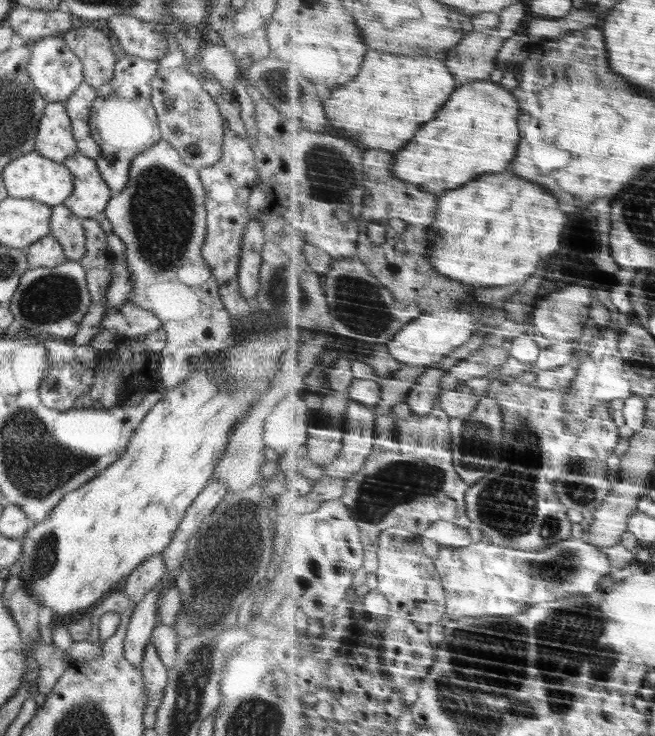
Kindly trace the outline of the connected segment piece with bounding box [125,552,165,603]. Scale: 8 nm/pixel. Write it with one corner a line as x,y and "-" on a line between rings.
159,552
145,560
126,578
126,597
140,603
146,593
153,590
165,573
163,554

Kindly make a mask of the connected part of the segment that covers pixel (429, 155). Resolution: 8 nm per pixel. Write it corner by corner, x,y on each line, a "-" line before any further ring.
489,79
461,85
450,97
450,104
442,108
438,120
426,124
426,128
410,140
412,148
404,148
395,156
396,177
441,198
482,174
504,172
518,156
522,140
518,128
518,116
522,116
520,110
520,101
505,83
497,84

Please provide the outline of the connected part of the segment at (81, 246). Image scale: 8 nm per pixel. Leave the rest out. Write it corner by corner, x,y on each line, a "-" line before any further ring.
63,204
52,207
51,236
62,246
66,259
70,261
79,261
86,254
86,236
81,220

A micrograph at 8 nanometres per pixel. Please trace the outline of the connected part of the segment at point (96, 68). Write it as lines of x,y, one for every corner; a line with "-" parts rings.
87,24
83,28
71,28
62,38
83,62
83,82
99,89
110,82
117,58
106,34

